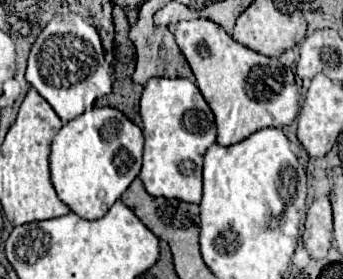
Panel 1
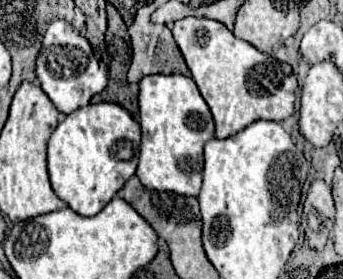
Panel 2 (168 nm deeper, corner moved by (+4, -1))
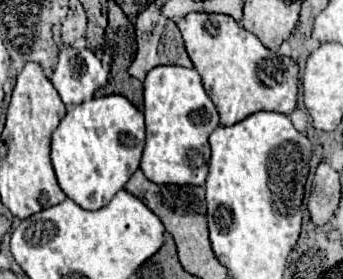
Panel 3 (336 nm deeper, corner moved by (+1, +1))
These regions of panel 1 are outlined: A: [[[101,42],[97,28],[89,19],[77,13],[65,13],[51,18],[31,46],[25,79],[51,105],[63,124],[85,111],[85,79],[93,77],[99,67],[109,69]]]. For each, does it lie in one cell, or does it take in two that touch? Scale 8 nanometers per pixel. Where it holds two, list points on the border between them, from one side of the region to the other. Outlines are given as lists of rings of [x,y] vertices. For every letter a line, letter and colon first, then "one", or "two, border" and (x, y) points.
A: one

